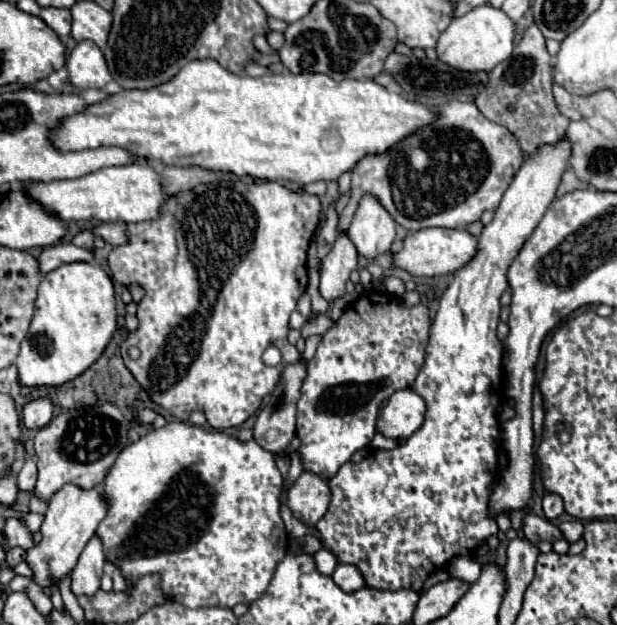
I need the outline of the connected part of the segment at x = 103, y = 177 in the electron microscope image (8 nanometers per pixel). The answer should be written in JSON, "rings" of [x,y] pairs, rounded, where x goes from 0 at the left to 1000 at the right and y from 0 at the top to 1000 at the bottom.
{"rings":[[[217,259],[207,266],[178,266],[162,269],[149,278],[120,285],[120,288],[91,288],[81,294],[39,294],[39,304],[49,317],[65,323],[78,339],[88,339],[94,349],[113,352],[159,352],[159,355],[233,355],[259,349],[272,310],[266,310],[259,278],[237,259]]]}

